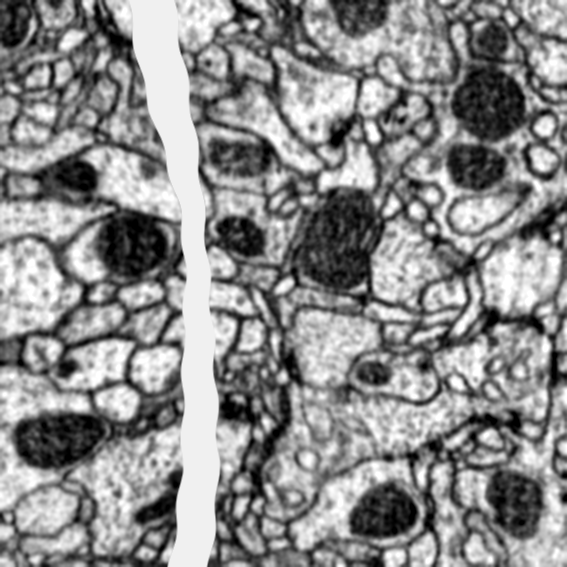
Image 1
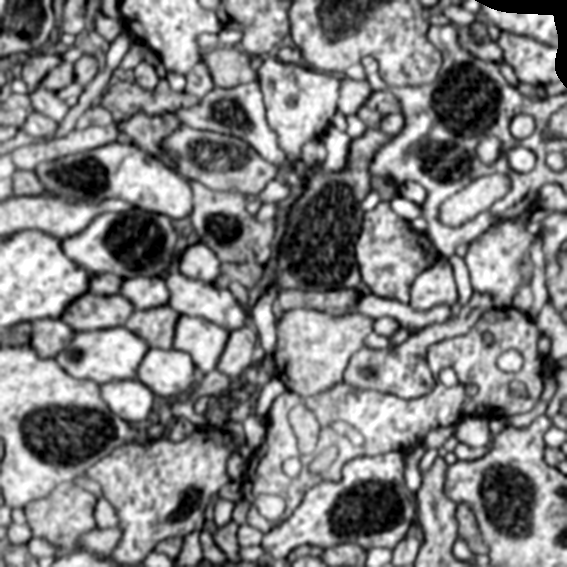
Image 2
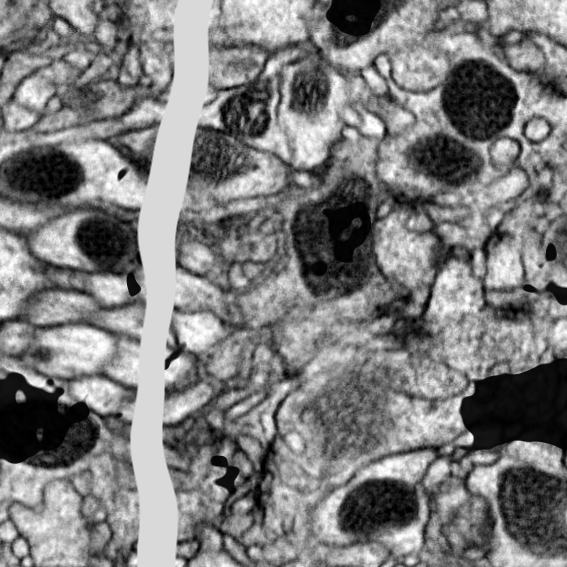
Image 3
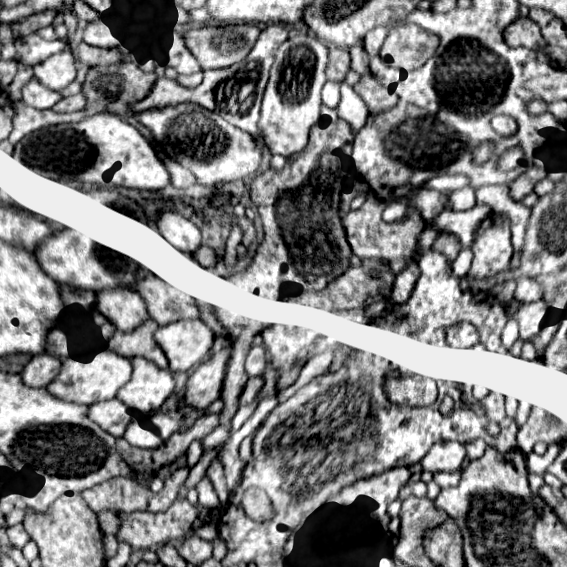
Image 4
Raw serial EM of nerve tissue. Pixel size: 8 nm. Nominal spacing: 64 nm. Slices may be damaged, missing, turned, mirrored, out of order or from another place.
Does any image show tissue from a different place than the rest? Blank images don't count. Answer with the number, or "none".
none

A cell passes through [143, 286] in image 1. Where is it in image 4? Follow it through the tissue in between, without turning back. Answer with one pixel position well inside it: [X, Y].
[127, 310]

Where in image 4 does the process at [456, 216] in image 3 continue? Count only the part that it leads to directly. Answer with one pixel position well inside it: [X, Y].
[463, 199]

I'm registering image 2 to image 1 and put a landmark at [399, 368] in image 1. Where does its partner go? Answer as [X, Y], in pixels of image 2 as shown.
[394, 364]

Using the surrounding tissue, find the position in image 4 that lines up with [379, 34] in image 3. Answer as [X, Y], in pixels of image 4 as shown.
[368, 11]

